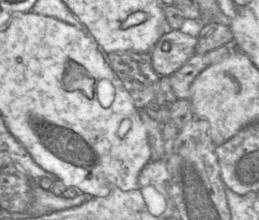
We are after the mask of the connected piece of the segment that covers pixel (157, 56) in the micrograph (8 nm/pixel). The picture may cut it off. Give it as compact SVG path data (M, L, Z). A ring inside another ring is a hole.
M170 30L164 33L151 50L151 64L160 77L169 77L195 53L197 37Z

